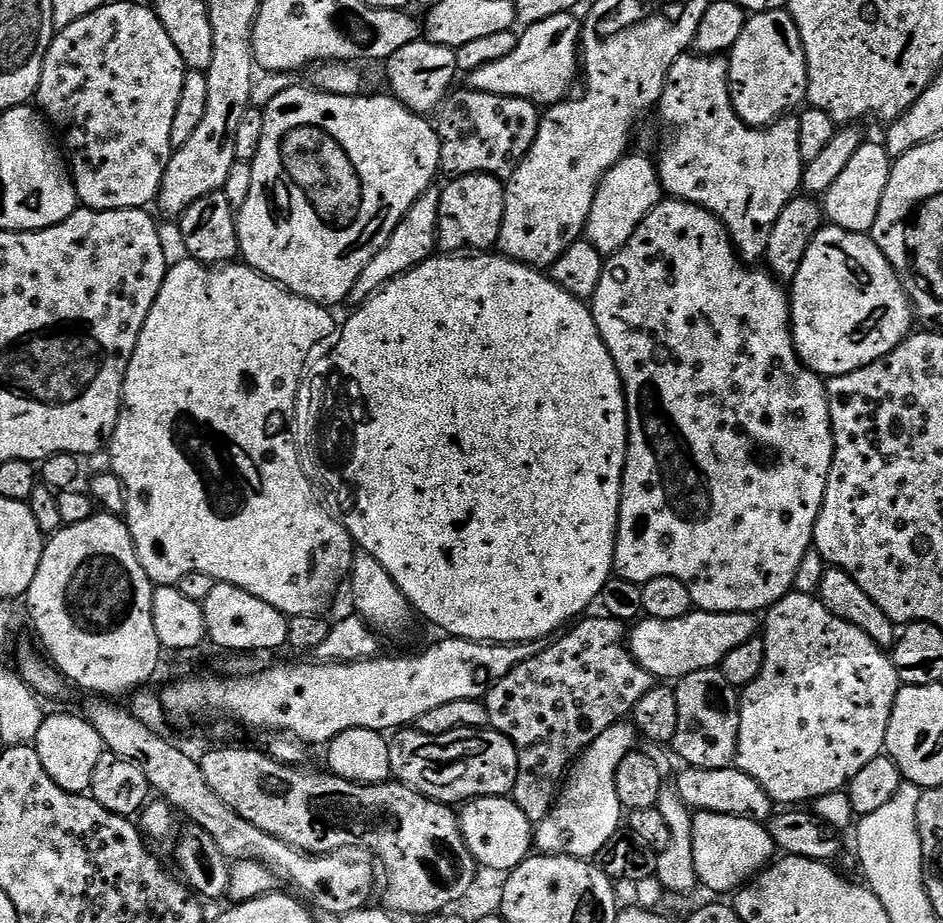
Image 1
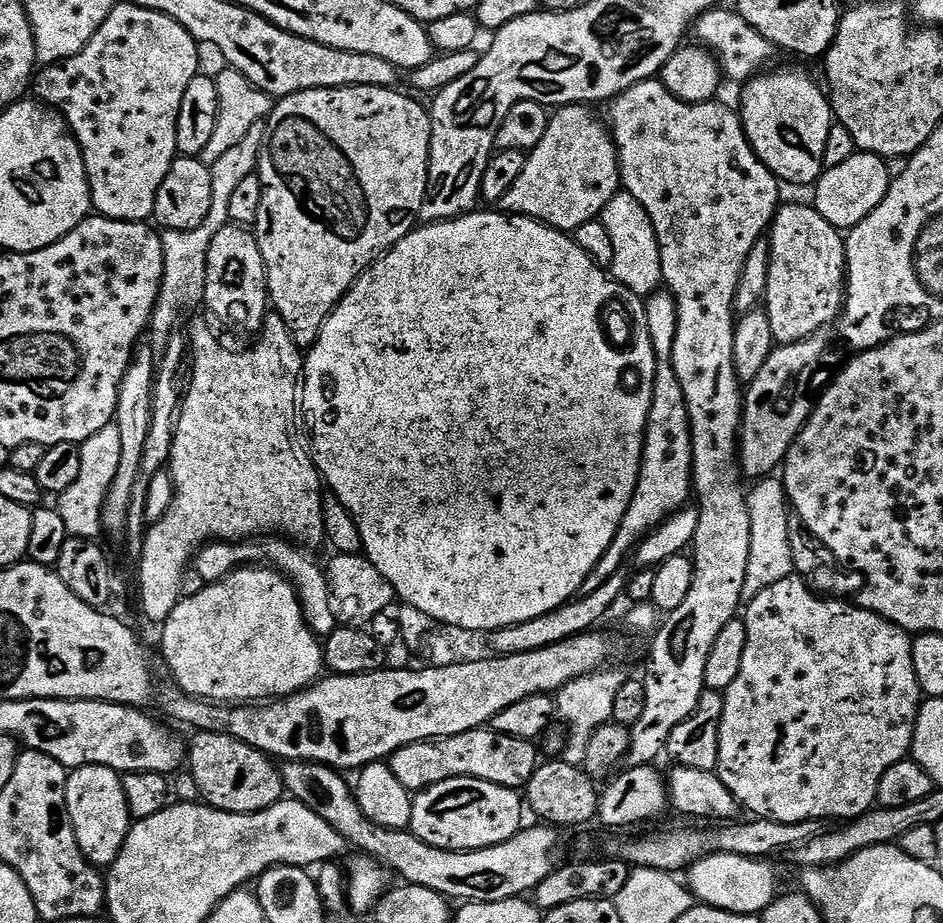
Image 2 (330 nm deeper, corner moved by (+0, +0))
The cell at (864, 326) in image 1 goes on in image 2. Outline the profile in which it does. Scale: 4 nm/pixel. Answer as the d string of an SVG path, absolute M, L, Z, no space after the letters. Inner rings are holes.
M788 204L776 209L776 216L772 219L772 227L770 229L770 246L769 246L769 282L768 289L765 291L762 301L763 307L766 309L770 318L770 330L774 330L774 338L777 345L793 344L799 340L806 340L820 334L820 331L829 324L835 325L840 319L840 313L844 310L844 298L846 295L846 261L844 259L845 237L842 235L841 229L830 226L830 222L826 222L826 218L822 218L822 214L816 212L815 207L804 204Z

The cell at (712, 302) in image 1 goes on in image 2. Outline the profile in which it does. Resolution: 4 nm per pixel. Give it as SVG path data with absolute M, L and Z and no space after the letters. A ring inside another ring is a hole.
M657 290L647 297L646 326L650 326L650 342L654 342L656 355L656 377L654 378L654 398L648 415L648 435L644 438L644 457L640 463L640 477L634 490L634 498L620 523L614 542L602 554L598 566L590 570L586 582L582 582L583 595L594 594L604 582L622 568L627 558L653 528L664 523L673 512L680 511L689 503L693 495L692 486L692 435L688 429L688 411L682 394L682 386L674 374L672 347L676 333L676 299L667 290Z

